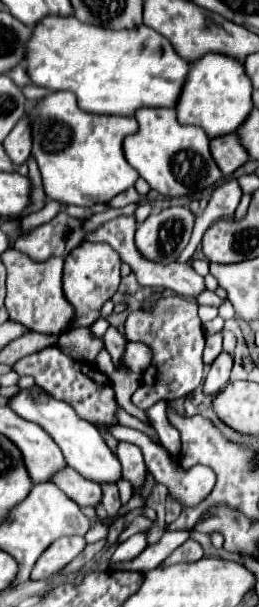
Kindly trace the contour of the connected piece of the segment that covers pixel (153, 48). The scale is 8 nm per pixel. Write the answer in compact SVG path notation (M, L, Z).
M43 19L27 43L27 73L39 87L73 91L83 111L135 115L143 107L175 107L189 75L189 63L175 55L163 35L147 25L111 31L69 19Z

